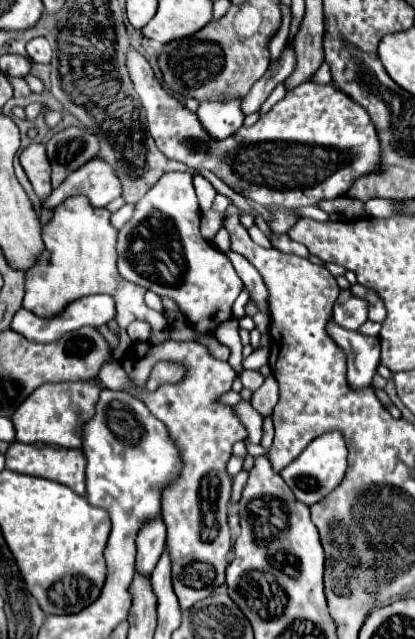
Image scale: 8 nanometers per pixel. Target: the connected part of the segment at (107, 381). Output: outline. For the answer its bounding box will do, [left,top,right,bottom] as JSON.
[98,363,132,391]

